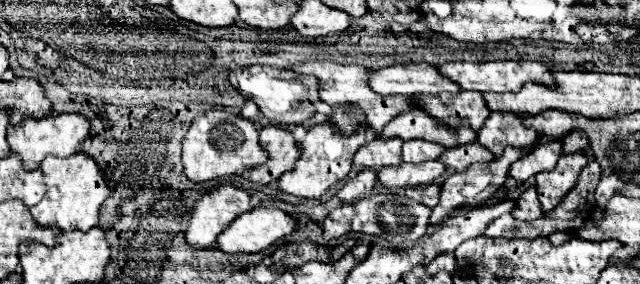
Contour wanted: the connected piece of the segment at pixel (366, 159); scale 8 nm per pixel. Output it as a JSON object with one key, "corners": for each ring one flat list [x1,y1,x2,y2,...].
{"corners":[[382,139,368,141,364,147,358,149,354,157,354,165,364,171,364,169,380,169,386,165,400,165,402,163,402,153,400,153,402,141,392,139,392,143,384,143]]}

